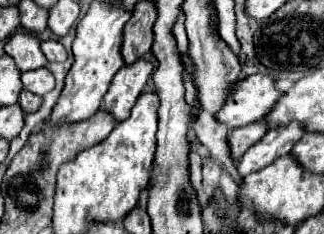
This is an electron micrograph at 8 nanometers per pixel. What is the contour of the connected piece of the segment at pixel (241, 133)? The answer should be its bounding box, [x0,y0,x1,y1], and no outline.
[227,122,267,160]

